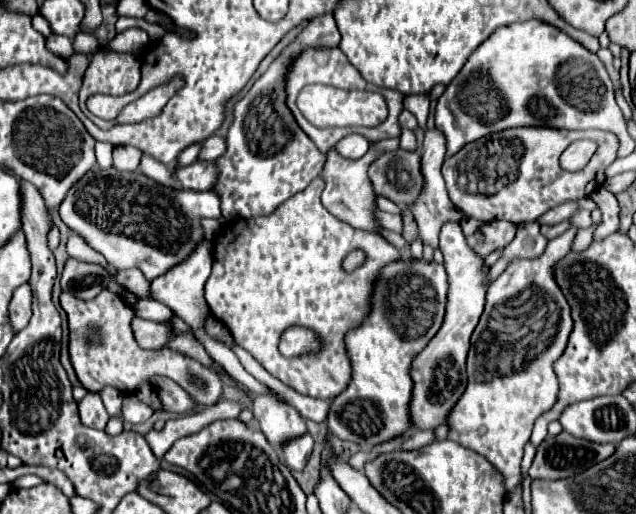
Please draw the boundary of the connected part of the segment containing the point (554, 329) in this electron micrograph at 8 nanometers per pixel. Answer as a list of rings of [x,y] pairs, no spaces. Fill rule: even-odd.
[[[572,226],[562,236],[550,240],[546,252],[540,258],[510,260],[506,270],[488,286],[486,308],[470,340],[468,388],[462,400],[458,400],[458,404],[454,406],[454,412],[450,414],[448,420],[450,424],[448,438],[486,456],[502,472],[506,492],[512,492],[522,484],[520,462],[524,454],[524,444],[530,440],[532,434],[532,424],[542,412],[554,406],[558,396],[558,380],[552,370],[552,364],[564,352],[574,320],[570,316],[570,304],[566,302],[554,278],[554,268],[570,252],[570,244],[576,230],[578,228]]]

